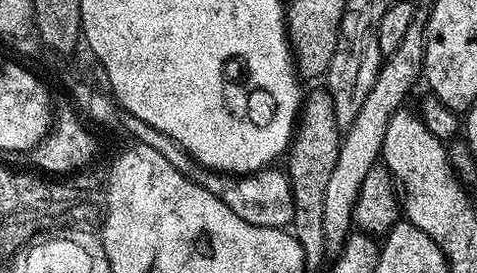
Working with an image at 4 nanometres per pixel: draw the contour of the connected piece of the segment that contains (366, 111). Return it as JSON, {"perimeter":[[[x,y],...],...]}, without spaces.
{"perimeter":[[[418,16],[410,24],[410,28],[406,28],[402,44],[398,44],[398,48],[394,48],[394,52],[383,59],[377,78],[370,92],[367,92],[362,108],[358,109],[356,118],[340,139],[340,151],[330,172],[330,179],[326,182],[324,199],[323,240],[327,251],[339,251],[349,234],[353,233],[352,213],[358,200],[358,188],[362,186],[362,180],[366,180],[366,172],[370,172],[370,168],[381,161],[384,153],[384,137],[390,120],[407,103],[404,101],[407,100],[408,93],[415,88],[416,81],[418,83],[421,81],[426,56],[425,25],[425,19]]]}

